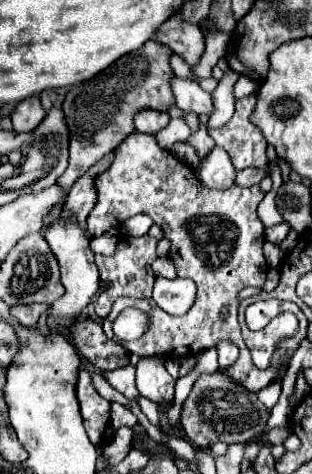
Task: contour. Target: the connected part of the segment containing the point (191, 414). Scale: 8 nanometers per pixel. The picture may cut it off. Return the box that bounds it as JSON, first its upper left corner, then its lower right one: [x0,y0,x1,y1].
[180,371,270,449]

